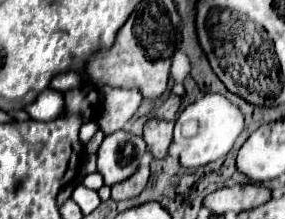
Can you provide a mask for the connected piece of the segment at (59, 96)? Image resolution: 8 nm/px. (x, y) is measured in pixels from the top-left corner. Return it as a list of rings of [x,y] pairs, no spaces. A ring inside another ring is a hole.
[[[47,88],[43,90],[37,100],[33,104],[29,104],[25,108],[29,112],[29,116],[33,120],[39,120],[39,122],[51,122],[51,120],[57,120],[59,116],[63,116],[65,112],[65,100],[63,100],[63,92],[59,90],[53,90],[53,88]]]

